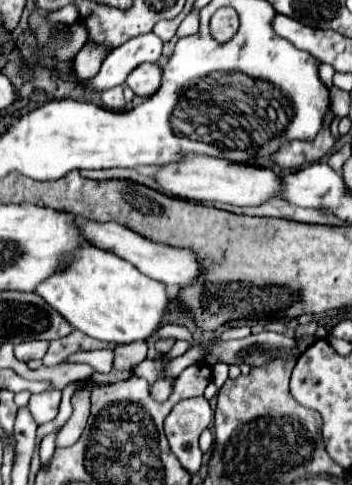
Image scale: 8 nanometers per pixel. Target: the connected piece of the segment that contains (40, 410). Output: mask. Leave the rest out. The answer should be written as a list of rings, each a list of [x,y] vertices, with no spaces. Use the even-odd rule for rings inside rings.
[[[47,390],[41,394],[33,394],[29,400],[29,412],[35,418],[37,426],[51,422],[57,416],[61,404],[61,390]]]

